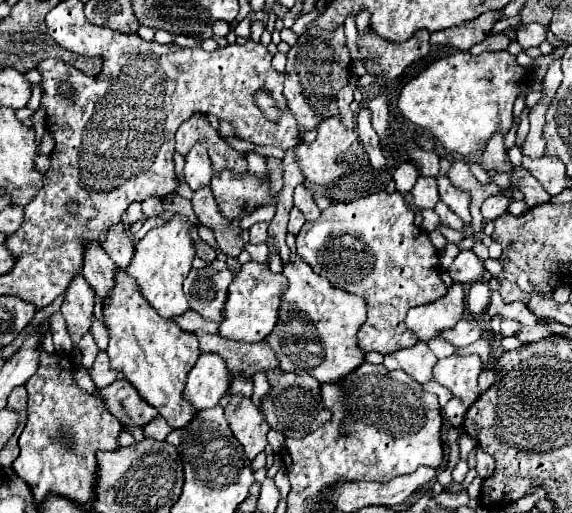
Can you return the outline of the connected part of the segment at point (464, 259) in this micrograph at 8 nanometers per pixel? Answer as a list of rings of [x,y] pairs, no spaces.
[[[460,250],[452,266],[448,268],[448,274],[452,276],[454,282],[462,282],[462,284],[488,278],[488,270],[484,268],[484,262],[472,250]]]

